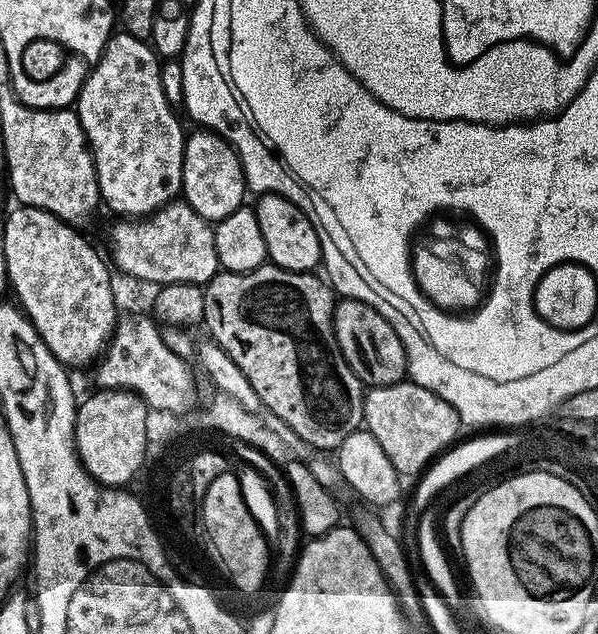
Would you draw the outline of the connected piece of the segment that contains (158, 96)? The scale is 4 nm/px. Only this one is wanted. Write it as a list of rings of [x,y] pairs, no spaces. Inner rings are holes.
[[[125,31],[106,38],[106,50],[82,82],[76,98],[76,112],[94,154],[98,176],[98,191],[104,205],[126,219],[141,219],[157,209],[164,208],[182,191],[182,156],[186,137],[178,122],[175,106],[165,98],[160,83],[160,58],[143,38],[133,37]]]

